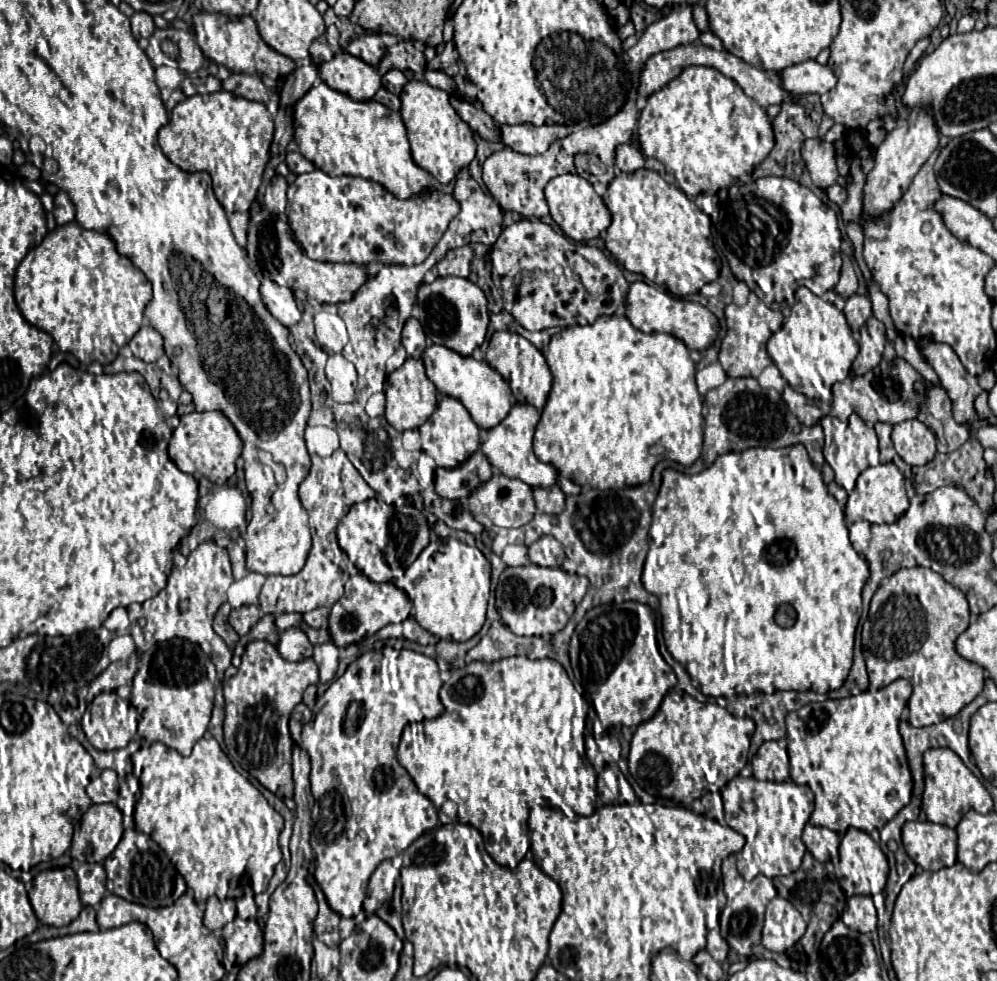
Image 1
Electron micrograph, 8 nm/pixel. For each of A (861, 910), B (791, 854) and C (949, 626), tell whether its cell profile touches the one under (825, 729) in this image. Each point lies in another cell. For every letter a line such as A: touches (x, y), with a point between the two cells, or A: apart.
A: apart
B: touches (811, 791)
C: touches (894, 681)

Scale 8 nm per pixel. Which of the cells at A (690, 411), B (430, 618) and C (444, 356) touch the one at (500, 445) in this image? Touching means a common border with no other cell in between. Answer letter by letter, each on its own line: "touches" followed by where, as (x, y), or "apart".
A: touches (533, 448)
B: apart
C: touches (504, 417)

